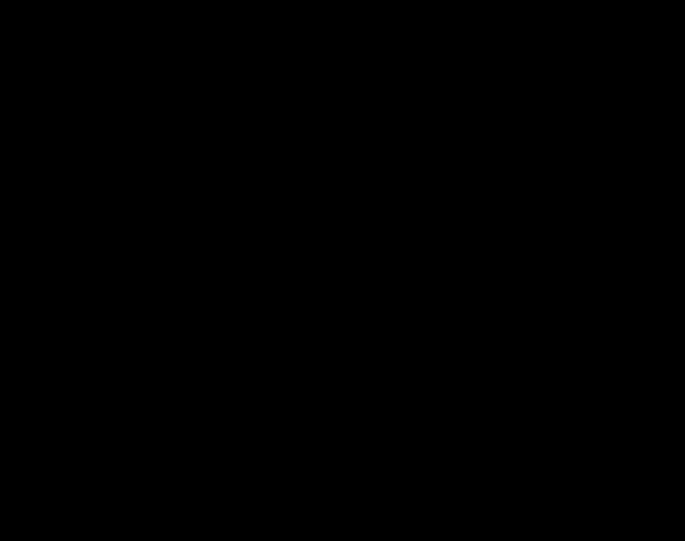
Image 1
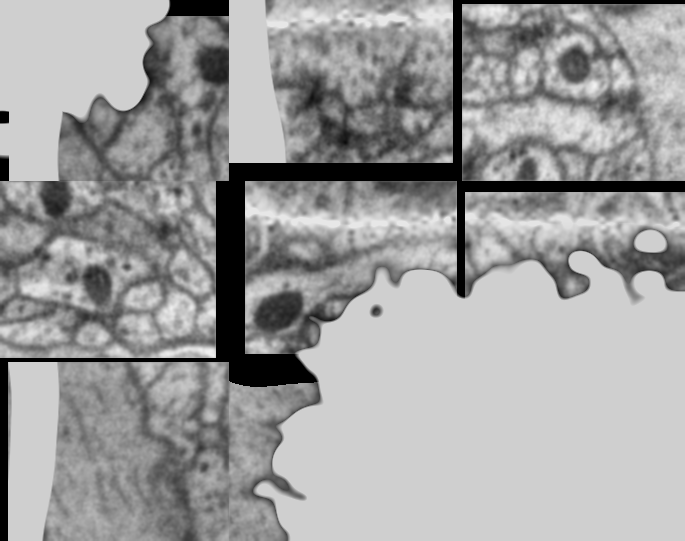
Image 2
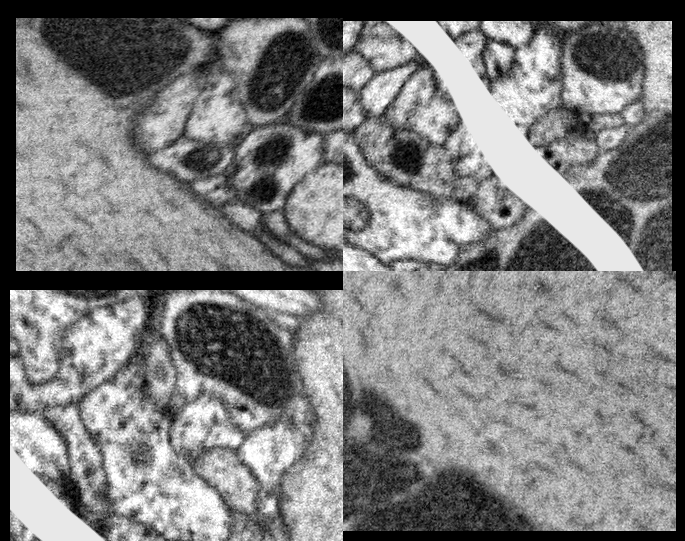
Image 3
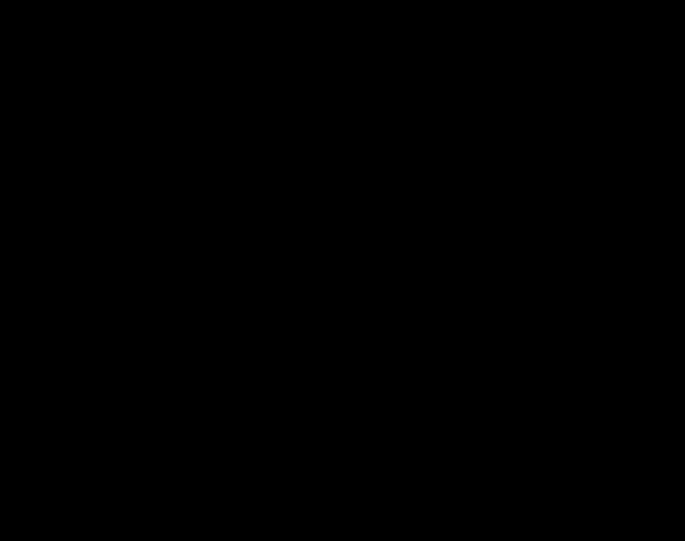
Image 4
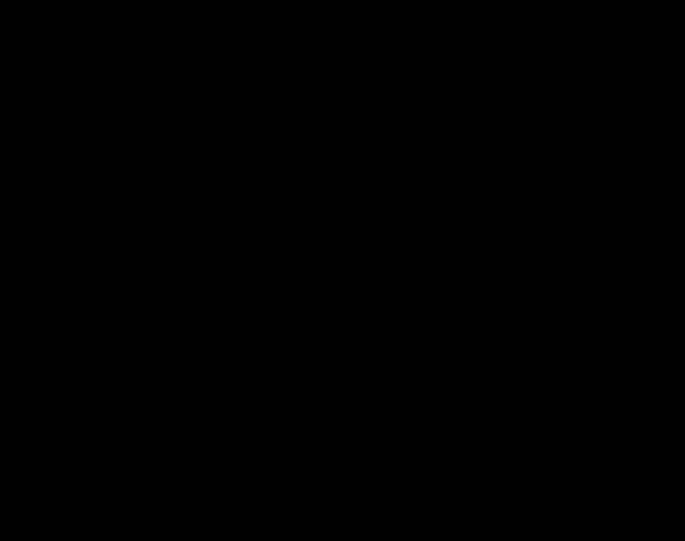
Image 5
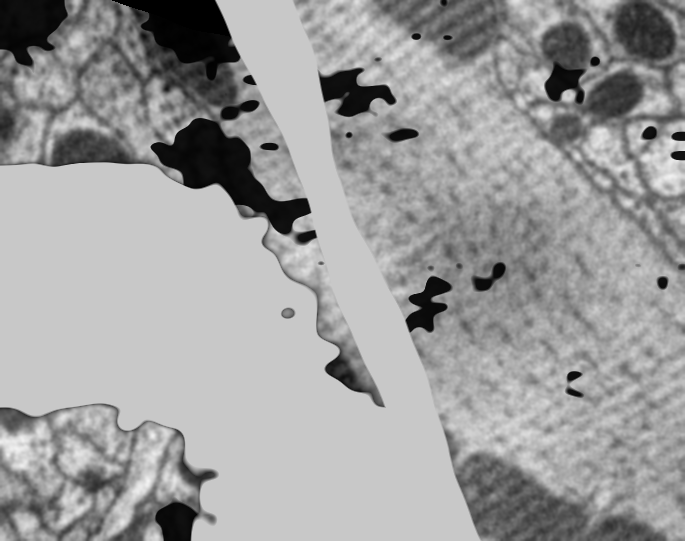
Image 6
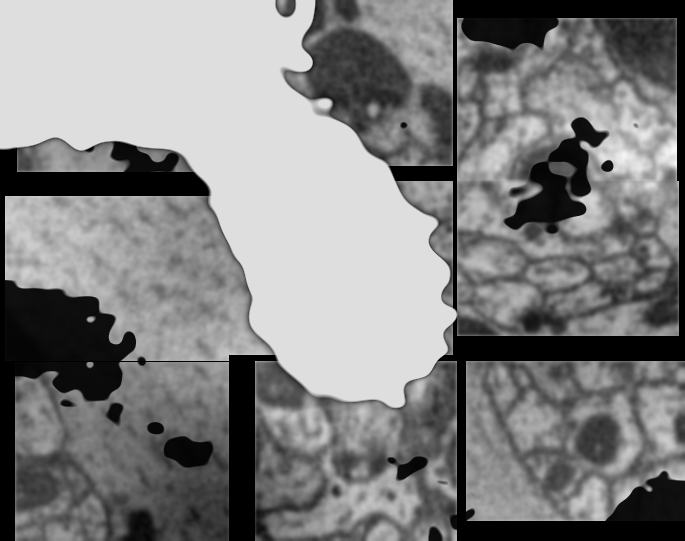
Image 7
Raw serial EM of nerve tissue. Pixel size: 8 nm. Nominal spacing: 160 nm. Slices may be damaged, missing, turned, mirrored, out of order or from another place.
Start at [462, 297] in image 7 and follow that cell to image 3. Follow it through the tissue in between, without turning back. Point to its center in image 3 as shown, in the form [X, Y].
[347, 68]

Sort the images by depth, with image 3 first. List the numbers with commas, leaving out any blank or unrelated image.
3, 6, 7, 2

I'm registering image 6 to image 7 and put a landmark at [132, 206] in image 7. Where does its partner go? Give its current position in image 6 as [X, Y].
[606, 366]

